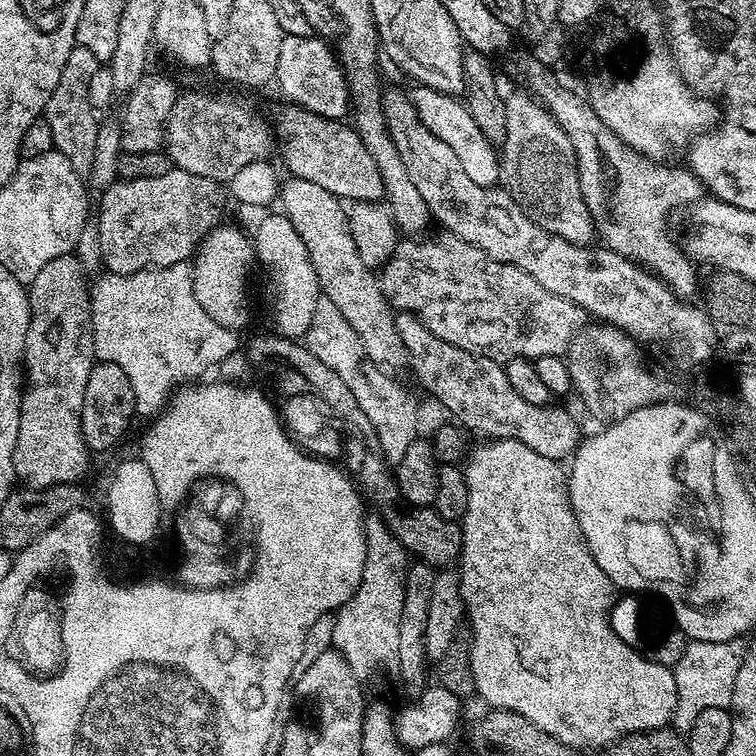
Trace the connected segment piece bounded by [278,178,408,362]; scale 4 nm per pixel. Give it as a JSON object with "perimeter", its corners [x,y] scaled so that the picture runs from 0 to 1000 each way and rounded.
{"perimeter":[[[388,235],[374,239],[368,270],[376,274],[372,275],[374,284],[381,287],[389,304],[394,304],[399,320],[405,320],[426,390],[442,399],[452,419],[474,442],[485,474],[503,479],[507,471],[538,472],[540,464],[526,442],[525,414],[505,389],[499,361],[475,340],[456,271],[442,257],[433,255],[414,241]]]}

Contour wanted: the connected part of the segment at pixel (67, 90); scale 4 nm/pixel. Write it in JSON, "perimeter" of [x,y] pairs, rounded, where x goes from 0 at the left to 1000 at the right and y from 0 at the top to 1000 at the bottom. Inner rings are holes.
{"perimeter":[[[104,61],[95,63],[93,77],[87,77],[87,87],[82,87],[77,114],[71,114],[56,153],[66,167],[66,177],[71,177],[70,197],[81,201],[87,214],[93,214],[93,220],[98,220],[98,225],[107,230],[116,230],[123,218],[130,148],[119,135],[119,108],[132,89],[135,81],[124,77],[119,66]]]}

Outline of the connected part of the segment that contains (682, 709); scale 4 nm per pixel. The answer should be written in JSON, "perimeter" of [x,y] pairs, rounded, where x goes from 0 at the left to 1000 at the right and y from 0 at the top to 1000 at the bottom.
{"perimeter":[[[979,844],[960,849],[917,847],[906,851],[902,870],[894,877],[892,885],[894,942],[889,947],[888,962],[893,967],[907,971],[913,966],[913,960],[918,960],[918,950],[923,950],[923,944],[929,944],[929,939],[967,938],[971,897],[976,897],[976,886],[984,874],[985,856],[985,848]]]}

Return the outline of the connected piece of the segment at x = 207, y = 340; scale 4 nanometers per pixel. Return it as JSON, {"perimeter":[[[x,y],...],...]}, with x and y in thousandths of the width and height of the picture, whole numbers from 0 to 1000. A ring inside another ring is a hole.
{"perimeter":[[[242,344],[230,352],[194,354],[177,362],[139,358],[138,365],[130,366],[120,377],[122,463],[126,475],[151,479],[151,484],[157,484],[167,493],[167,500],[172,500],[181,552],[205,552],[224,533],[234,515],[250,505],[263,504],[269,492],[294,480],[312,460],[313,440],[278,421],[278,415],[262,405],[254,377],[255,358],[255,351]]]}

